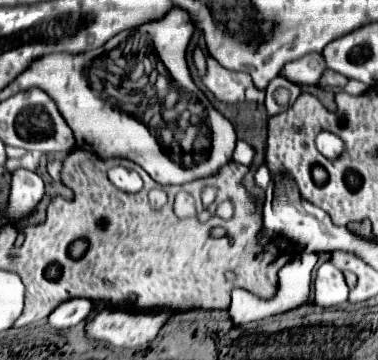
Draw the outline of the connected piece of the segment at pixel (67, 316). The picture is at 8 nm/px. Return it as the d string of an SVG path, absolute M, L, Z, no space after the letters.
M71 299L67 303L61 303L51 315L49 315L49 325L53 329L69 329L85 321L95 309L93 301L87 299Z

